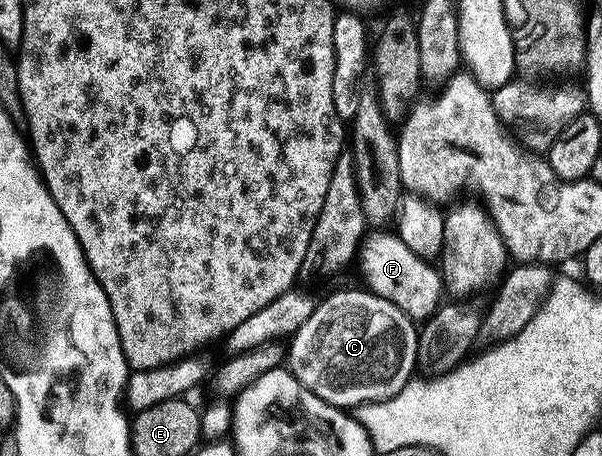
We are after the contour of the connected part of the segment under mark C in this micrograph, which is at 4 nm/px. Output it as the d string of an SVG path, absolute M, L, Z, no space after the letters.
M366 288L339 290L314 307L312 315L290 339L291 363L289 369L298 382L322 402L340 408L354 408L365 402L384 402L399 394L416 373L419 332L416 323L400 306L372 294Z

